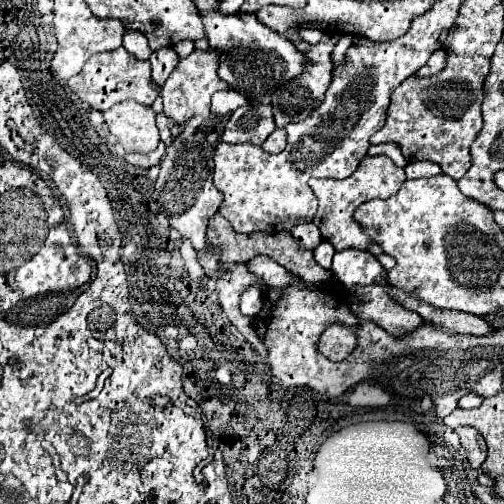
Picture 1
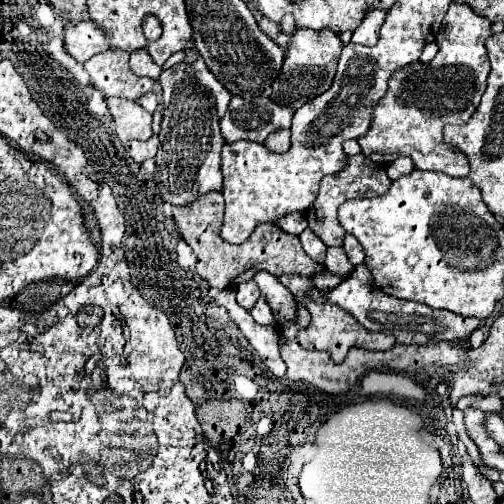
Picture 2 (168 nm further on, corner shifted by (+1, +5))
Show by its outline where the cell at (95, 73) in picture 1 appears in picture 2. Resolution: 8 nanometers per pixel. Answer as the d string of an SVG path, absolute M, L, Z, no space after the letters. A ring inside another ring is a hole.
M111 50L89 58L83 68L91 76L91 86L101 90L105 98L119 96L129 100L139 100L141 96L153 92L153 78L137 76L129 68L129 52Z

